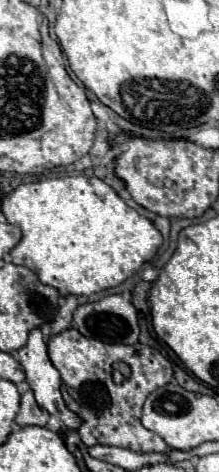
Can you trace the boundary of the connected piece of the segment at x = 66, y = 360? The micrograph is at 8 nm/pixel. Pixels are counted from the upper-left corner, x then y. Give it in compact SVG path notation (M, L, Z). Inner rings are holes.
M71 327L51 337L49 357L61 373L65 405L81 419L77 435L85 447L115 445L139 453L167 451L165 441L141 425L141 411L147 395L173 379L171 363L157 349L143 343L111 345L95 341L83 337L77 329ZM115 361L125 361L131 365L131 379L125 379L121 385L111 381L111 363Z

